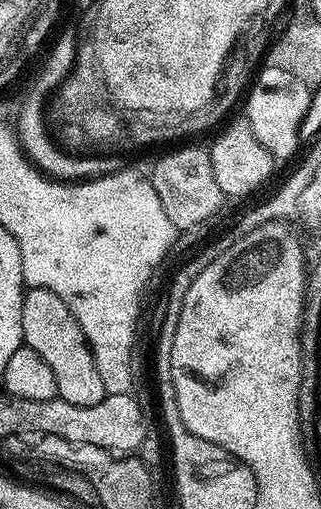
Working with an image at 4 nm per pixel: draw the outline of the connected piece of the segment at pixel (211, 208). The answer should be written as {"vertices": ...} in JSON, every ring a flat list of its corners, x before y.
{"vertices":[[178,148,167,156,162,156,148,172,148,179,168,214,168,222,176,230,198,228,205,220,210,220,222,208,224,197,220,185,216,183,216,174,212,174,212,162,209,151,203,148]]}

